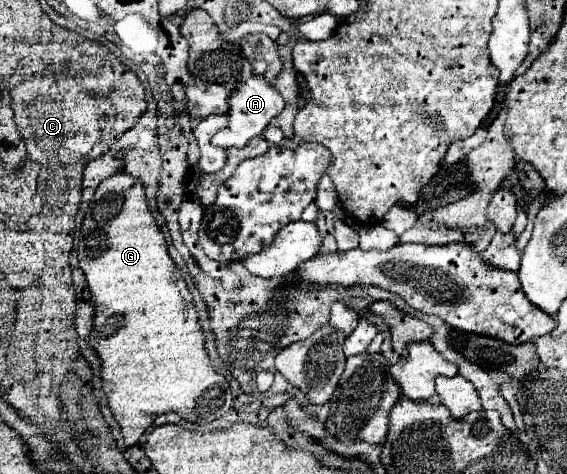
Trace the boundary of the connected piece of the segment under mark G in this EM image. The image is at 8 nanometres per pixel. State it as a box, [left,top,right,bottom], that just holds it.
[76,174,232,446]

